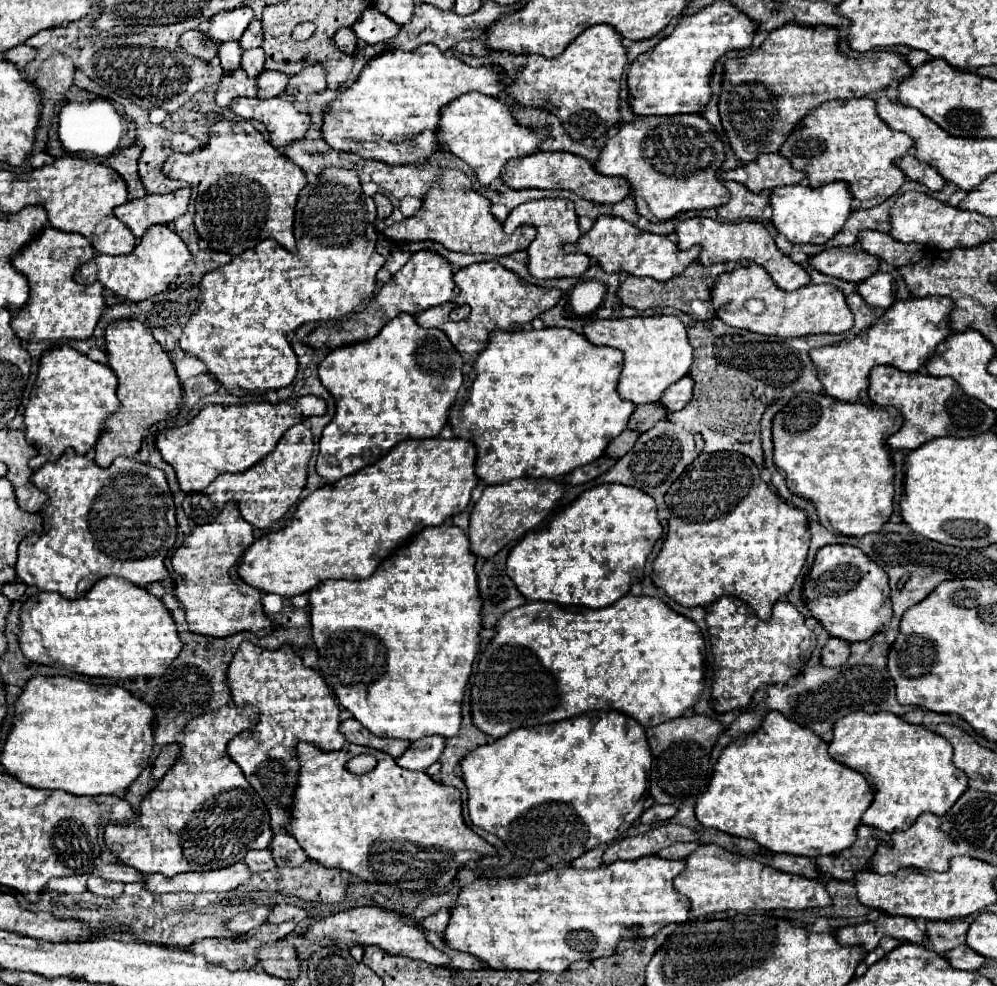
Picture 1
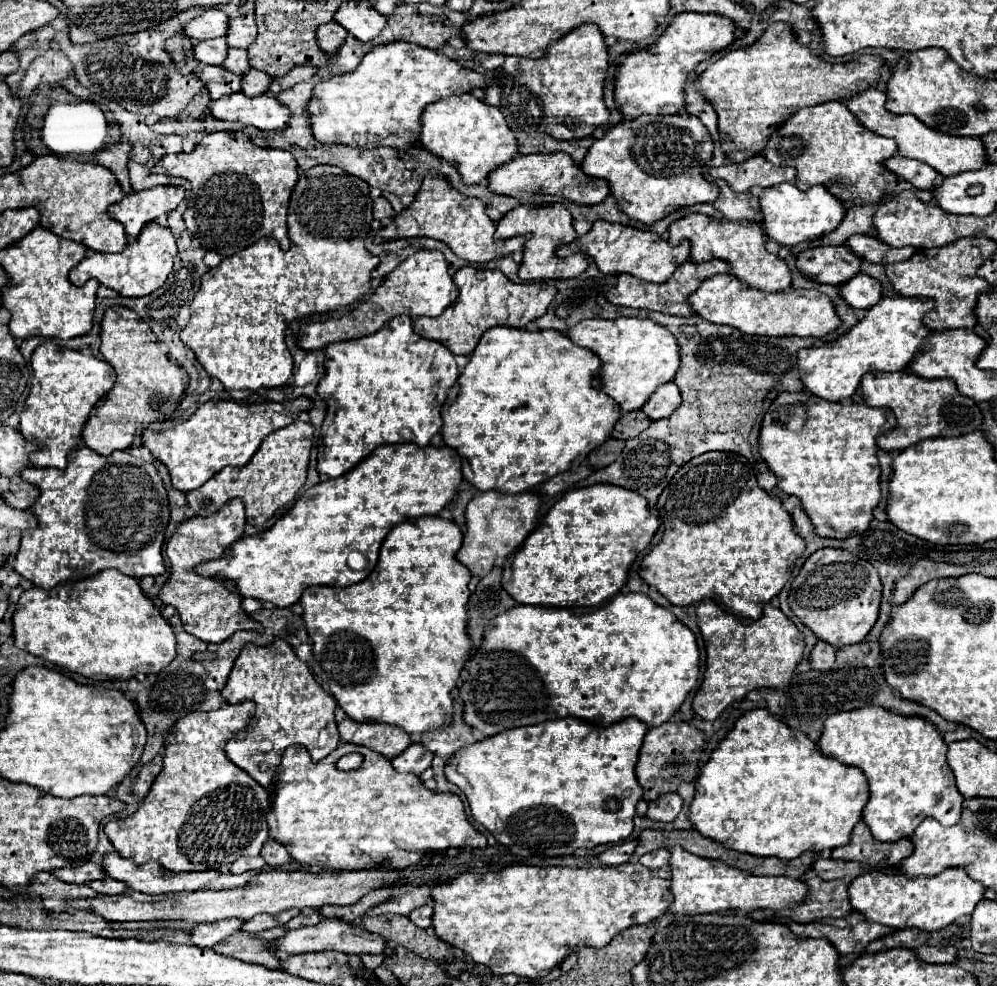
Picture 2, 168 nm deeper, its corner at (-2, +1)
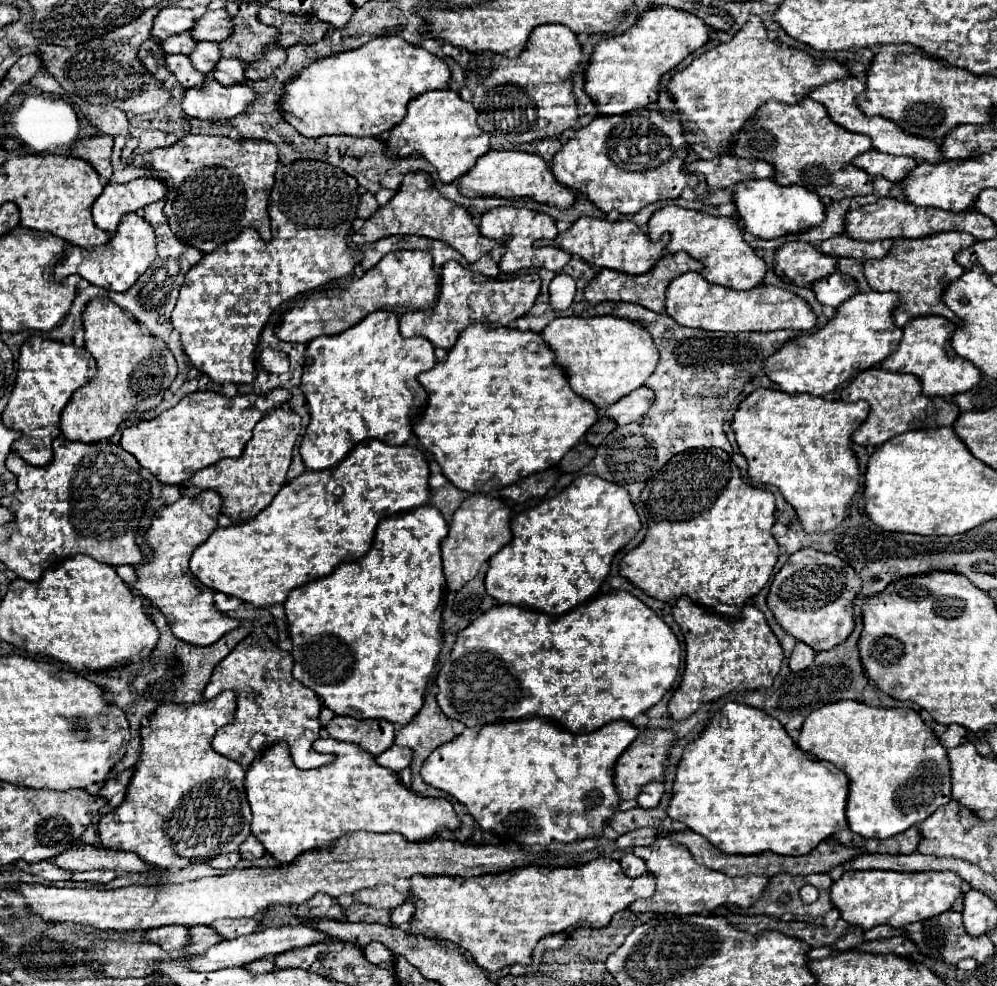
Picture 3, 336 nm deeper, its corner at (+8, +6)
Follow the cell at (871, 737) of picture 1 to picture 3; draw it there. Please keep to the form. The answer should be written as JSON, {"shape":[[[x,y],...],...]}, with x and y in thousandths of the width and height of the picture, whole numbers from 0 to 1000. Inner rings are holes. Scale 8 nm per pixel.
{"shape":[[[841,710],[810,724],[800,759],[835,773],[851,791],[849,832],[865,850],[893,850],[923,836],[953,809],[953,775],[949,759],[915,718],[885,718]]]}

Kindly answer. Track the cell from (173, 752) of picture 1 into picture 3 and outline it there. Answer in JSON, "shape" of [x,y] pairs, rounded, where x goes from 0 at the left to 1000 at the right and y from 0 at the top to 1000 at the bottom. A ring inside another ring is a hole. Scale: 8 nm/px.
{"shape":[[[128,779],[128,781],[124,781],[124,783],[120,783],[116,789],[106,791],[106,795],[102,797],[102,801],[98,803],[98,807],[106,809],[106,813],[108,813],[110,819],[116,819],[116,817],[124,811],[124,807],[126,807],[126,797],[128,797],[128,793],[130,793],[130,789],[132,789],[132,783],[134,783],[134,781]]]}

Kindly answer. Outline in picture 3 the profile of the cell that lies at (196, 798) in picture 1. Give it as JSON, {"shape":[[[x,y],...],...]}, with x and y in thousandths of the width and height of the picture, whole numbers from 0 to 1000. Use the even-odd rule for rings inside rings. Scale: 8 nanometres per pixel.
{"shape":[[[229,700],[201,714],[160,714],[154,720],[148,736],[140,738],[140,769],[126,799],[126,809],[98,834],[98,848],[104,860],[136,864],[144,874],[158,880],[183,880],[239,862],[239,858],[251,848],[253,834],[253,824],[245,801],[247,783],[239,773],[213,761],[217,740],[235,730],[235,720],[237,706]]]}

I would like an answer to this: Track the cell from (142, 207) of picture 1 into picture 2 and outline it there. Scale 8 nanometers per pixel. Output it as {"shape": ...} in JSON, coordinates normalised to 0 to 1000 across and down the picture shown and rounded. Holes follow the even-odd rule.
{"shape":[[[154,190],[126,198],[122,204],[108,210],[108,218],[120,224],[130,240],[138,240],[146,226],[175,214],[183,204],[183,190]]]}

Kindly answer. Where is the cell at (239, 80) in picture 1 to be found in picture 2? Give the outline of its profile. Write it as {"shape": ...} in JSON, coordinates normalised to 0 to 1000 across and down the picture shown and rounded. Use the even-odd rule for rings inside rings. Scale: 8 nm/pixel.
{"shape":[[[205,66],[197,74],[205,82],[205,86],[215,102],[225,96],[243,92],[243,78],[235,78],[235,74],[227,74],[227,70],[223,70],[223,68]]]}

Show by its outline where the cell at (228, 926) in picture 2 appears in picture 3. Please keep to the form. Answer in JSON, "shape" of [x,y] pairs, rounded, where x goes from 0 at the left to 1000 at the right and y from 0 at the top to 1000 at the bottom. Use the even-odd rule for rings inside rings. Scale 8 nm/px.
{"shape":[[[164,939],[156,943],[148,943],[144,947],[144,953],[152,957],[160,957],[164,963],[179,963],[189,957],[189,941],[185,939]]]}

